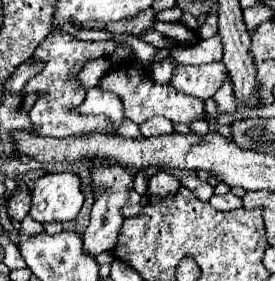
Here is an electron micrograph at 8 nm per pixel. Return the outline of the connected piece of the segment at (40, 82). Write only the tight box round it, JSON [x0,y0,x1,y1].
[20,32,118,136]

